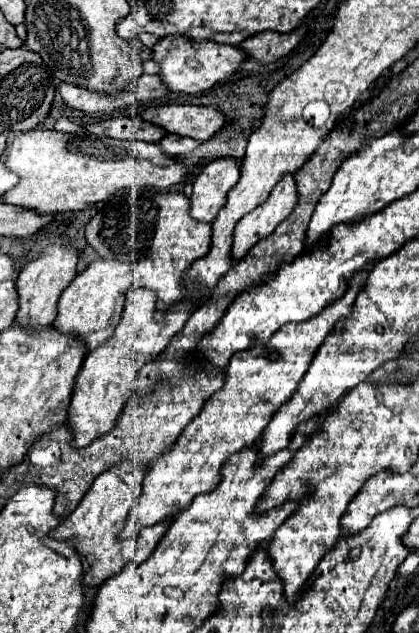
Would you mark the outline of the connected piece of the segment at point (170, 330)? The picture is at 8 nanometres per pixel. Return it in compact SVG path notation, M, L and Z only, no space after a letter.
M141 287L131 289L125 297L125 309L115 335L99 349L87 353L75 379L73 397L67 411L67 423L73 431L73 447L85 447L87 443L95 441L99 435L105 435L107 431L111 431L111 427L115 427L123 405L137 391L135 381L141 367L149 361L155 361L163 351L167 351L171 339L183 329L183 323L191 315L191 307L187 307L187 303L179 303L177 307L171 307L169 315L161 323L157 323L153 319L155 303L155 293Z

